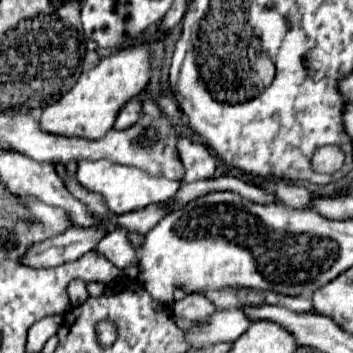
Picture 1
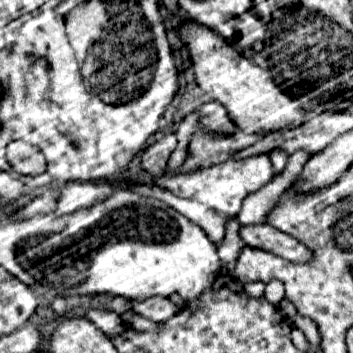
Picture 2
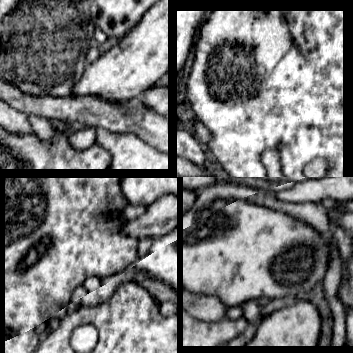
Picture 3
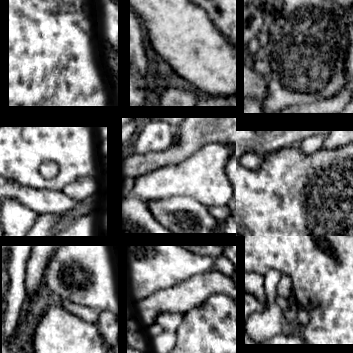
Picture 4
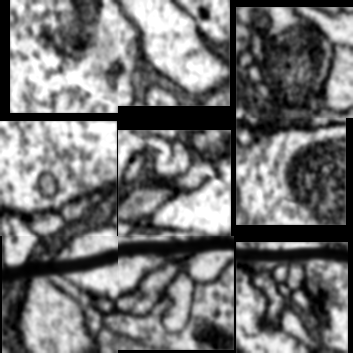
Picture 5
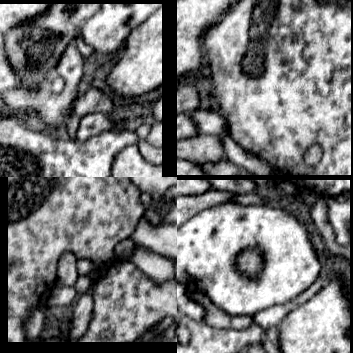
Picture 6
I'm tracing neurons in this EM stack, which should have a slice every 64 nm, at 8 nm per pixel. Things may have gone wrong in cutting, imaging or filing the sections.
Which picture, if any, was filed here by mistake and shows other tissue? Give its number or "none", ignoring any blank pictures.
none

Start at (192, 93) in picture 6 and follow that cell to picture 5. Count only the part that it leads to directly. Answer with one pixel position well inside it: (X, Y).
(158, 100)

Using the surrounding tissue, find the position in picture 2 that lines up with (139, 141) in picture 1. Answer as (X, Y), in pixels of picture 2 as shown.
(213, 141)

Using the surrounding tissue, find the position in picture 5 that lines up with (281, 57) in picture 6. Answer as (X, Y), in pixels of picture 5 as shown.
(70, 63)

